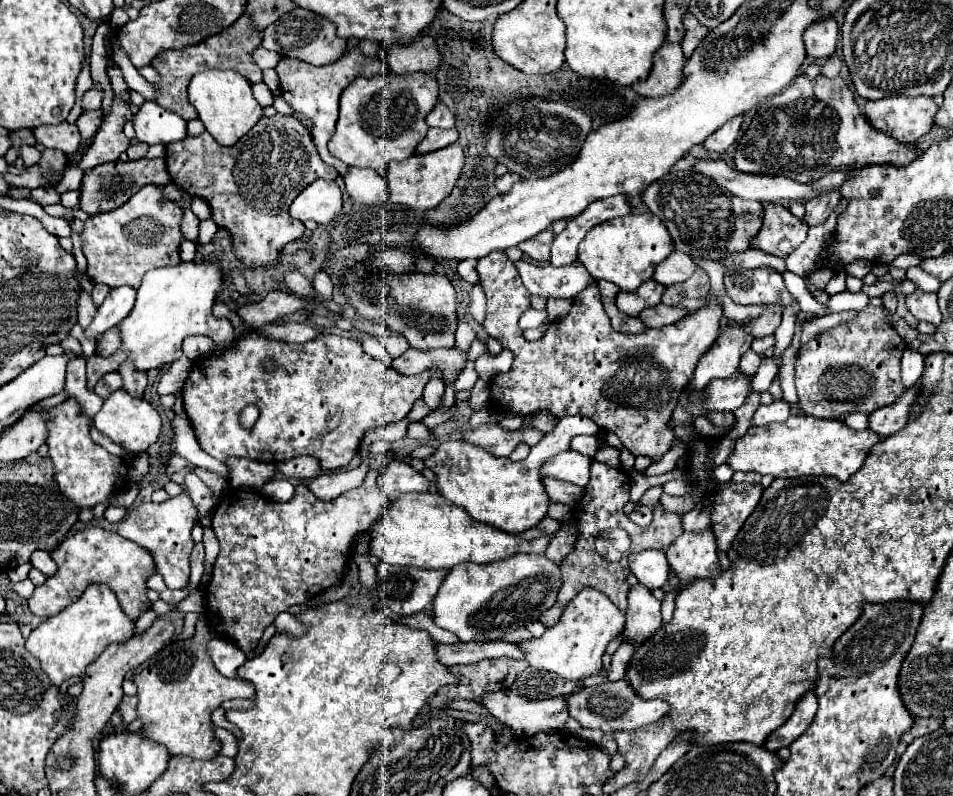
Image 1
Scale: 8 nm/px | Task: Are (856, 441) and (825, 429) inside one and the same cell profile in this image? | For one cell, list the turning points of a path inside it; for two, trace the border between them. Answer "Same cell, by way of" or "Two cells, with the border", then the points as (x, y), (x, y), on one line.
Same cell, by way of (841, 435)

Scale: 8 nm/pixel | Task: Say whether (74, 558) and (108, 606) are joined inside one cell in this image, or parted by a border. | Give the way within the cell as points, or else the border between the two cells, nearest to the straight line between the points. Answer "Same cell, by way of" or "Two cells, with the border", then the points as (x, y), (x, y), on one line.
Two cells, with the border (42, 620), (58, 614), (69, 604), (78, 600), (87, 589), (87, 586), (98, 584), (108, 586), (117, 595), (117, 600), (126, 617), (136, 622)

